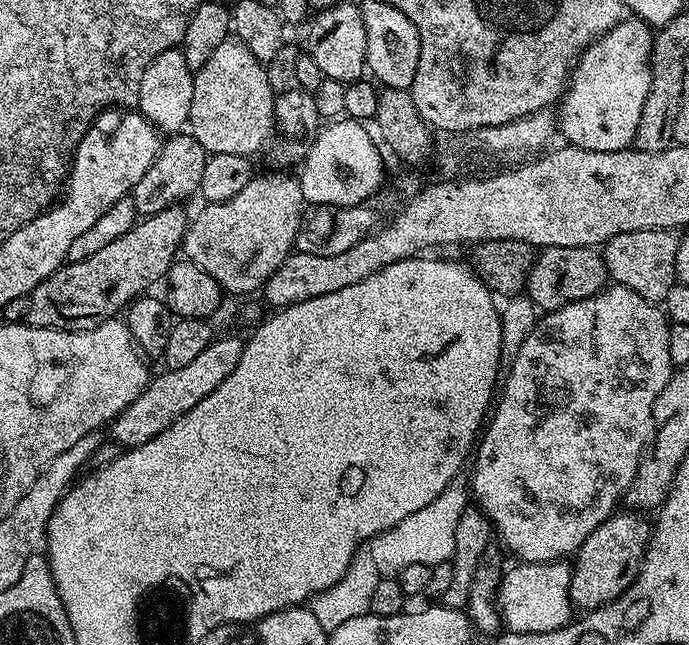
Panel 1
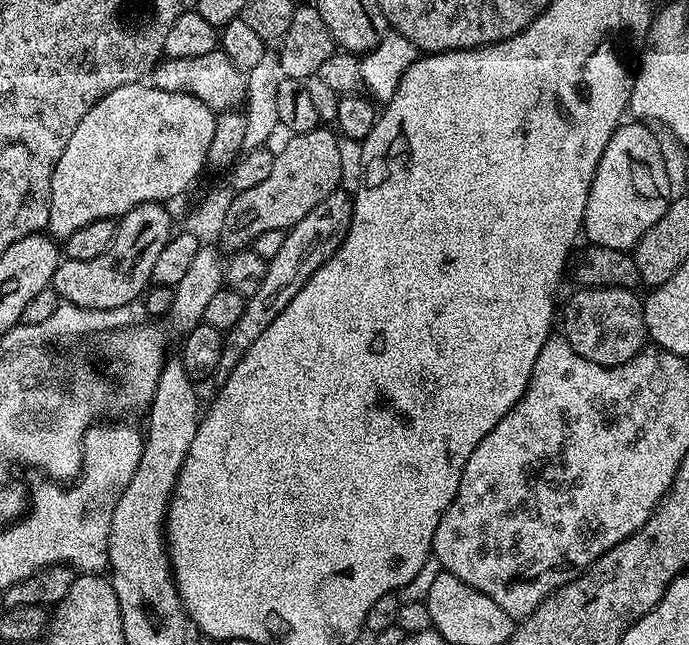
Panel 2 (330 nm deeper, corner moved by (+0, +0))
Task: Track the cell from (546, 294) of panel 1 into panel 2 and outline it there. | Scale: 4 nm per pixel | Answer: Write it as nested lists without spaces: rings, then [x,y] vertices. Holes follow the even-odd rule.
[[[581,287],[578,292],[574,293],[568,300],[568,305],[563,305],[562,308],[562,320],[564,316],[564,329],[562,329],[562,335],[565,340],[570,342],[570,346],[577,352],[582,358],[586,358],[590,362],[598,362],[598,366],[603,368],[613,368],[619,364],[625,364],[630,362],[630,358],[634,358],[639,352],[645,347],[646,344],[646,333],[644,330],[644,306],[641,297],[633,291],[631,288],[588,288]]]

